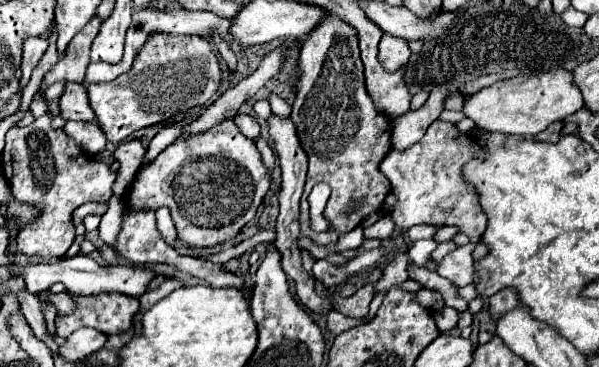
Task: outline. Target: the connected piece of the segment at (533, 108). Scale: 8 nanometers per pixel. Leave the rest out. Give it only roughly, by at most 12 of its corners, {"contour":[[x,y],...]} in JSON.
{"contour":[[567,70],[471,94],[463,114],[489,132],[535,136],[583,108]]}

